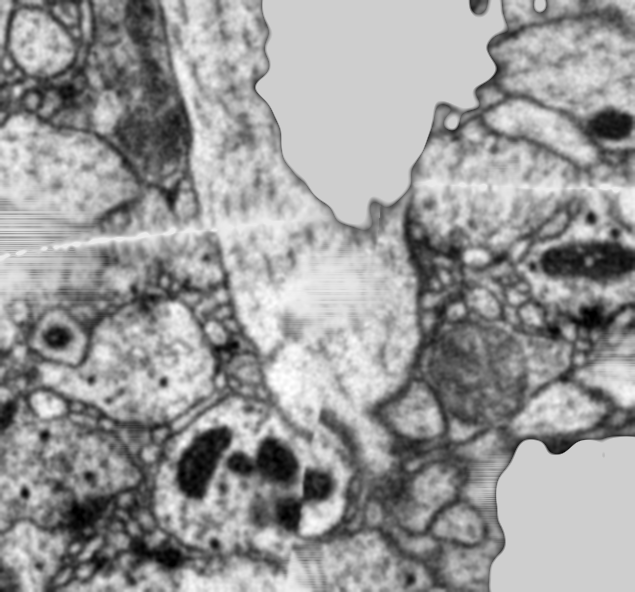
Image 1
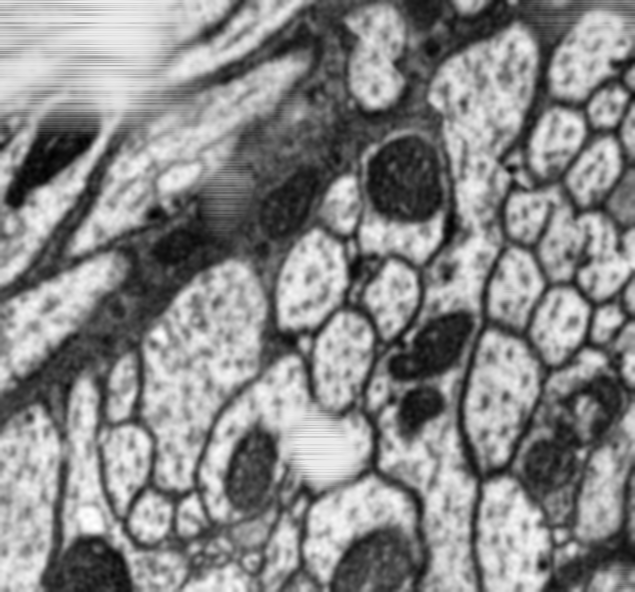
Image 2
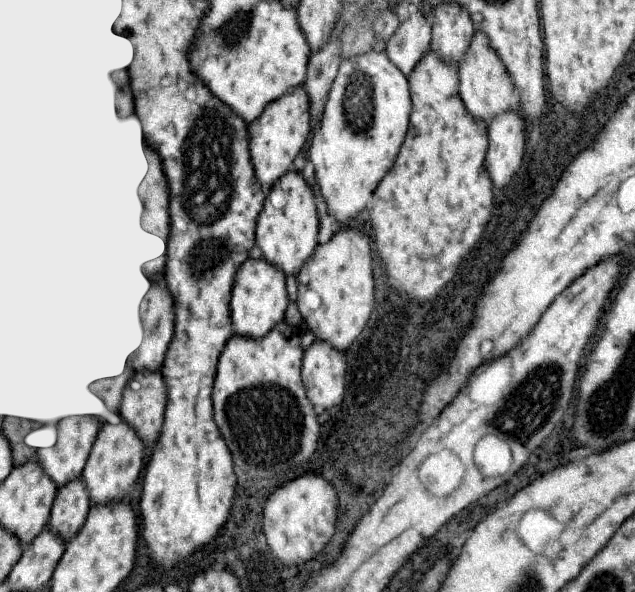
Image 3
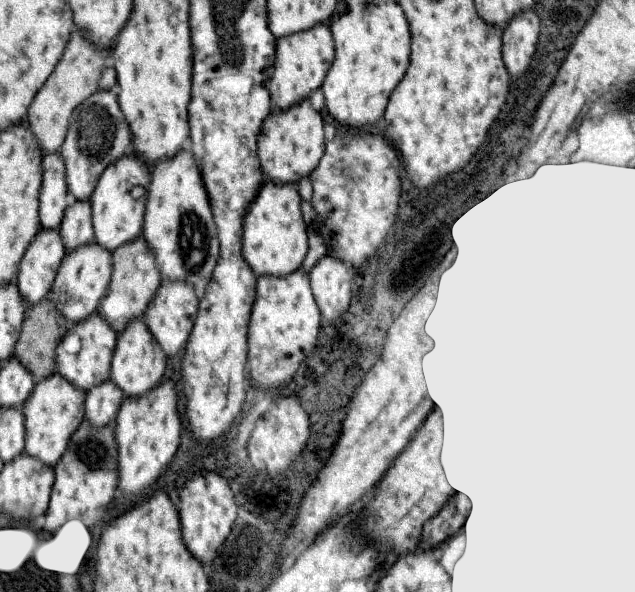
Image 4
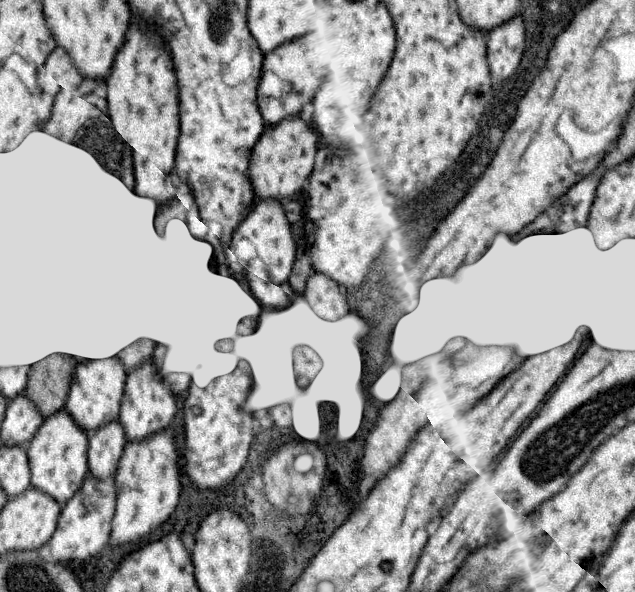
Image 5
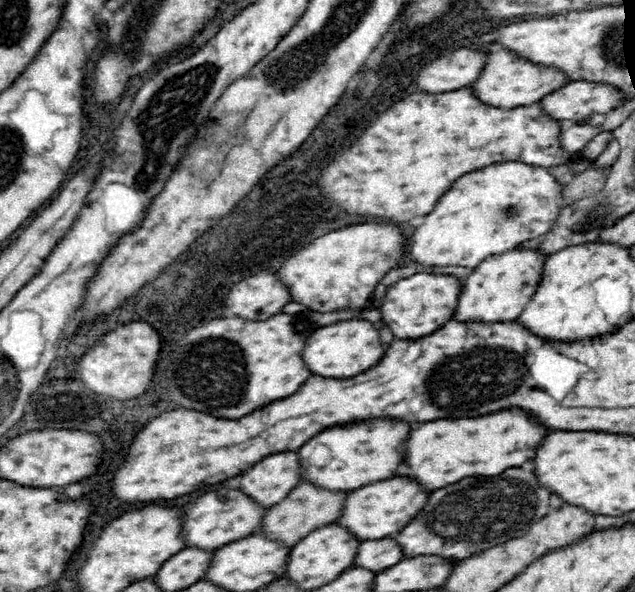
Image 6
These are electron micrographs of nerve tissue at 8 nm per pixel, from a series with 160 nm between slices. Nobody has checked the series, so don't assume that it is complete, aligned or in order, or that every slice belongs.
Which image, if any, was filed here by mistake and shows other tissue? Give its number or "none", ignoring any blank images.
1

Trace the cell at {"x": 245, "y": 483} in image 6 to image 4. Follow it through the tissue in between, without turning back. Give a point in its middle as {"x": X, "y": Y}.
{"x": 171, "y": 314}

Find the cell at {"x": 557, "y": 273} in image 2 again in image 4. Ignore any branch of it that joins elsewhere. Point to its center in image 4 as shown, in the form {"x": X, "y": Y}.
{"x": 134, "y": 278}

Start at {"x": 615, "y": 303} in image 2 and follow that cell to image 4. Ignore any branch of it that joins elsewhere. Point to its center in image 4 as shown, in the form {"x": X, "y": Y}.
{"x": 76, "y": 229}

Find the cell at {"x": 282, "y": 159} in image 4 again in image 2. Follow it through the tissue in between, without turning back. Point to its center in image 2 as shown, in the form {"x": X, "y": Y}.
{"x": 345, "y": 350}

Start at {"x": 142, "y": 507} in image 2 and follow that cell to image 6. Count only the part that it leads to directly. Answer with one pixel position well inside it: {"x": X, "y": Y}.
{"x": 574, "y": 101}

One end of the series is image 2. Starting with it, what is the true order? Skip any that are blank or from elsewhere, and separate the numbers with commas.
2, 3, 6, 5, 4

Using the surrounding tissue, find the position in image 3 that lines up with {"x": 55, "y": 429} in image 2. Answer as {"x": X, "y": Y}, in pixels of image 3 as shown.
{"x": 557, "y": 118}

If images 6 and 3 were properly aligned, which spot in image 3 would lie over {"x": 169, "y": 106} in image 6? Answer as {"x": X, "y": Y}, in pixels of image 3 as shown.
{"x": 534, "y": 401}

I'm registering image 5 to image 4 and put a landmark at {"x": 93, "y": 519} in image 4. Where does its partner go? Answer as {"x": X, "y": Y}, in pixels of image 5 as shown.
{"x": 106, "y": 537}

